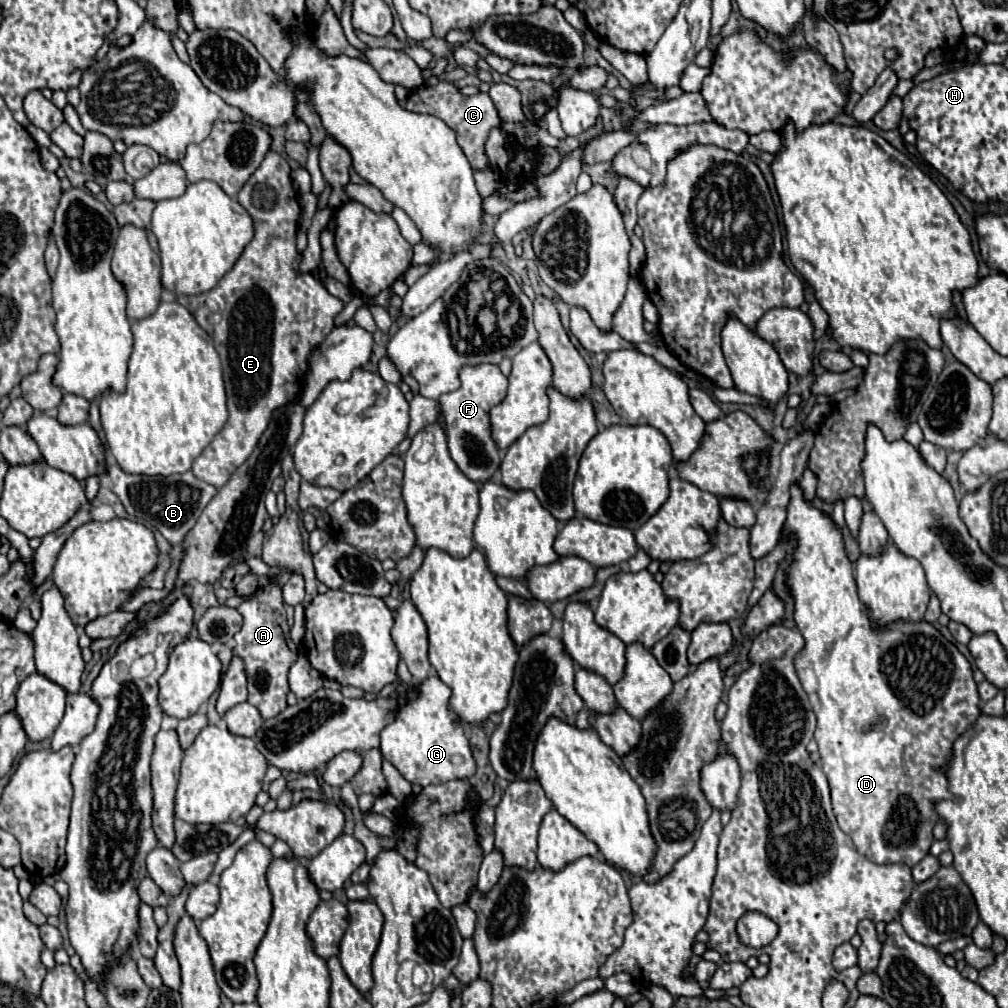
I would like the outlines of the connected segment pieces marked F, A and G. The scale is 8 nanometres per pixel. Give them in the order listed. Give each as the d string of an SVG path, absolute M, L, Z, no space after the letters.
M492 363L464 365L460 369L460 383L460 389L438 399L446 419L448 449L460 471L474 483L482 483L488 481L500 467L500 453L490 437L490 407L506 397L506 377L502 375L500 367Z
M274 579L272 585L260 587L252 599L238 607L244 617L242 629L234 635L234 653L246 663L248 675L248 703L254 705L264 719L270 719L286 709L288 689L288 667L294 663L296 645L290 639L290 627L286 621L282 591Z
M430 675L418 683L400 683L396 685L394 695L408 695L416 691L416 697L406 699L394 715L394 721L388 723L380 733L380 753L390 761L398 773L420 787L432 783L446 783L450 779L468 779L474 775L476 763L468 745L466 729L456 723L456 715L448 709L450 689L436 677Z

